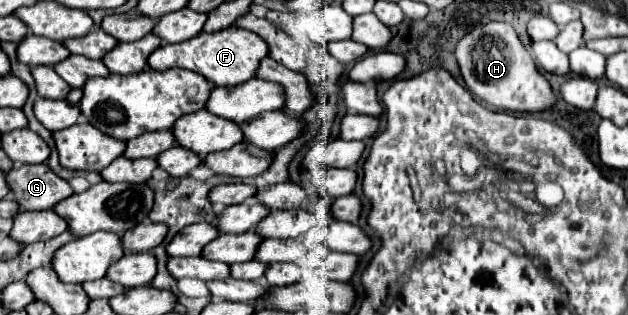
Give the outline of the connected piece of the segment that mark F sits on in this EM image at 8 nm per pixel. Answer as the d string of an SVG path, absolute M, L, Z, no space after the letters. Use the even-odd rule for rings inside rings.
M228 27L216 33L200 33L194 39L176 43L176 45L160 45L150 57L148 65L152 69L170 69L170 67L184 67L190 69L202 77L206 77L214 85L230 87L240 85L254 77L260 61L268 55L268 45L262 37L258 37L252 31L240 29L240 27Z

